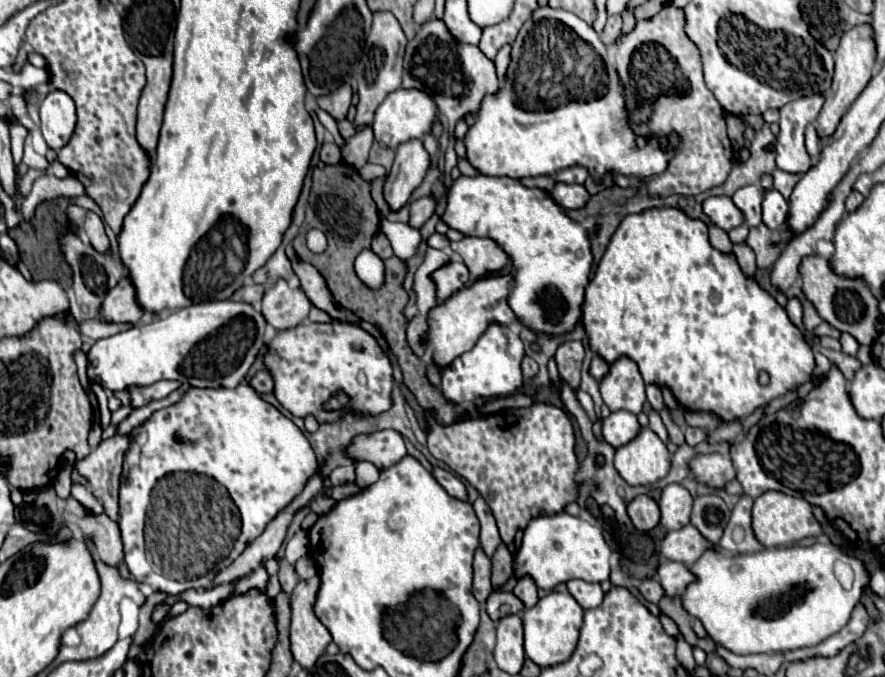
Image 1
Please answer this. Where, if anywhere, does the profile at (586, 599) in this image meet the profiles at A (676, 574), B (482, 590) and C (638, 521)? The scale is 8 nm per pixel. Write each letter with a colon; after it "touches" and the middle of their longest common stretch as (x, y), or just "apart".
A: apart
B: apart
C: apart

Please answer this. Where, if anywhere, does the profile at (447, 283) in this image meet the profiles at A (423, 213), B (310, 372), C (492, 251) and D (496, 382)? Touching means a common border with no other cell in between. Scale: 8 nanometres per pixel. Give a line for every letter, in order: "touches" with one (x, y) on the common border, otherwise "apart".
A: apart
B: apart
C: touches (468, 271)
D: apart

